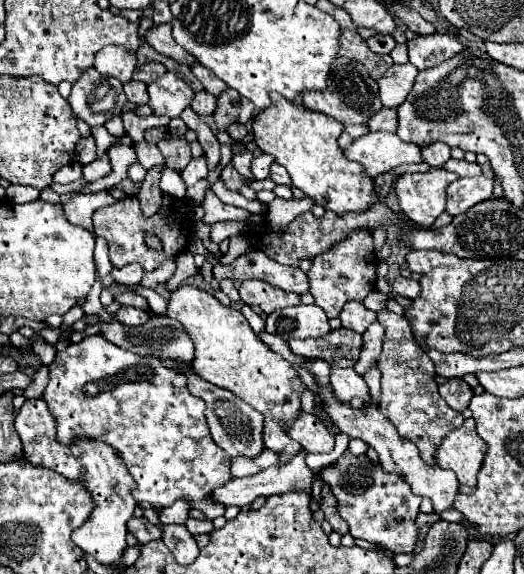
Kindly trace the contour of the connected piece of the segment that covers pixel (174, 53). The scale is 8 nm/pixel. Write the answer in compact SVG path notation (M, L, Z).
M159 24L159 26L153 26L147 34L145 34L145 40L147 44L157 50L159 54L165 54L181 64L191 64L191 62L197 62L191 54L183 52L183 48L179 48L179 44L175 44L175 40L171 40L171 24Z

